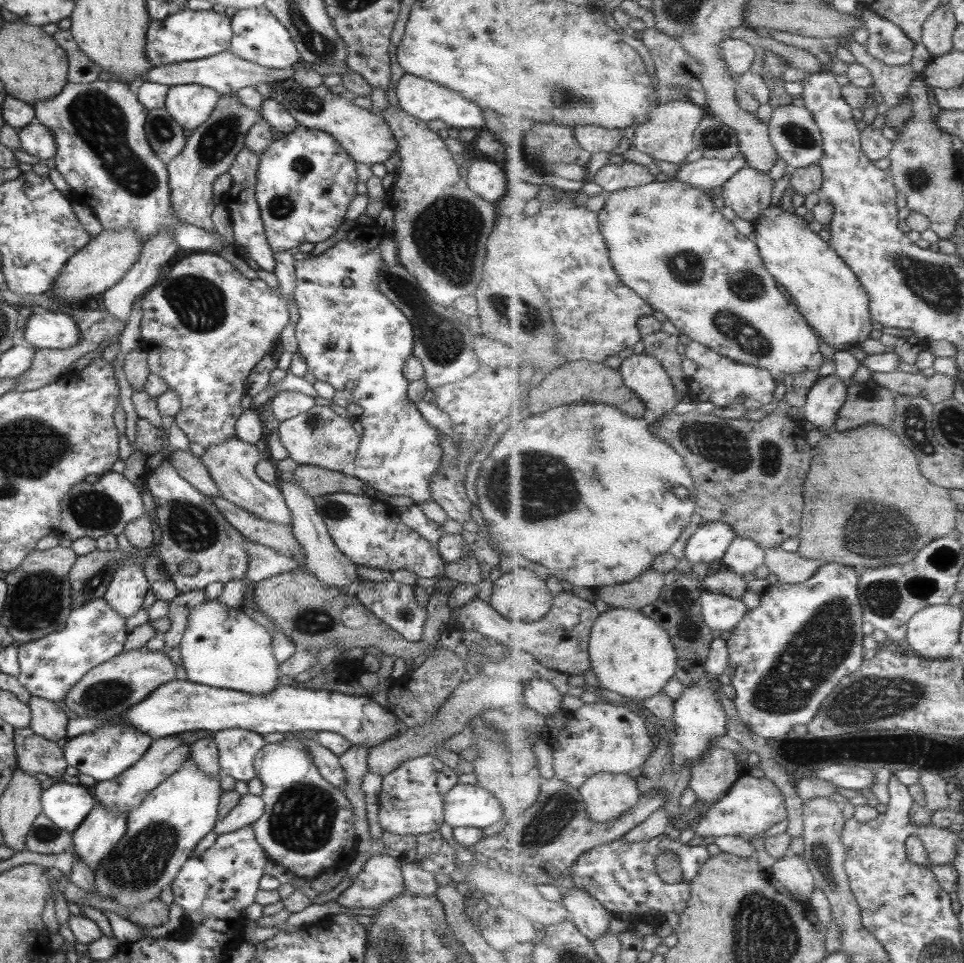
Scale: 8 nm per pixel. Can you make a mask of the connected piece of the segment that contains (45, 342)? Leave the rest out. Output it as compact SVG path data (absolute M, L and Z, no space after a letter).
M35 311L22 326L23 340L33 348L66 349L78 341L71 316L51 311Z

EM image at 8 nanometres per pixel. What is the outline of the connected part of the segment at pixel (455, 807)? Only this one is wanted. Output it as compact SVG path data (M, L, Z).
M455 784L443 795L443 823L451 828L471 827L491 831L500 825L502 808L481 786Z

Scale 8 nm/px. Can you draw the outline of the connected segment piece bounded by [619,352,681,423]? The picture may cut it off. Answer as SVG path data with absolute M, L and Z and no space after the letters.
M632 354L621 363L625 384L641 397L648 410L644 416L650 423L675 410L681 401L666 368L657 357Z

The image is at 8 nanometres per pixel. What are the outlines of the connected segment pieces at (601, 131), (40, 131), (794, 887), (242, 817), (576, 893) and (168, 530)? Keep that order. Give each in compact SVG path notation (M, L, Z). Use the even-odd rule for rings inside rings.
M577 125L574 132L582 148L591 153L611 152L623 138L621 129L599 125Z
M34 118L22 129L17 130L16 135L19 151L37 157L39 161L45 162L47 159L53 158L53 153L55 153L53 135Z
M785 855L777 859L771 868L771 876L785 886L789 892L808 897L817 887L813 873L803 855Z
M244 794L239 802L222 819L217 819L212 831L219 835L239 830L257 820L263 812L263 801L258 795Z
M582 888L563 890L564 905L573 917L573 923L592 941L609 932L609 924L616 914Z
M163 460L155 470L147 469L144 484L154 498L156 519L160 530L157 554L169 580L178 593L202 590L207 584L242 579L247 566L246 542L215 508L209 497L185 482L171 465ZM192 560L198 567L192 575L180 573L180 564Z

